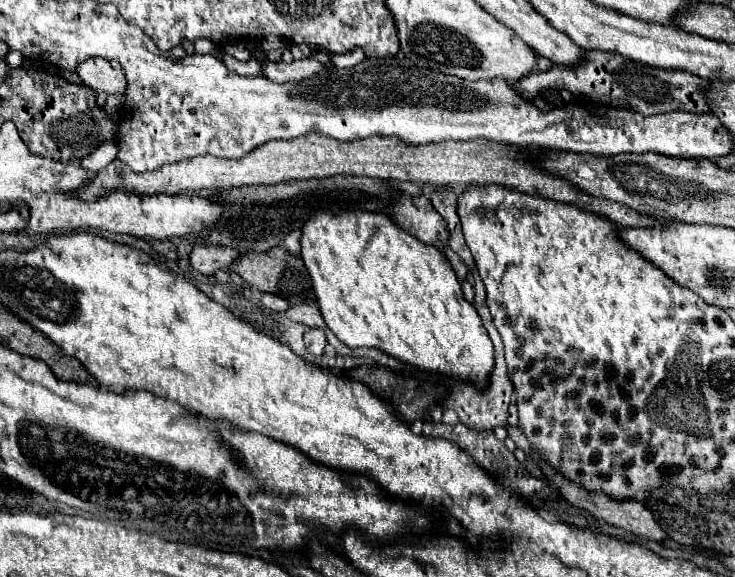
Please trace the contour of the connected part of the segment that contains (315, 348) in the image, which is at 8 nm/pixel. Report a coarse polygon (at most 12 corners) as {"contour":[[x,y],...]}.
{"contour":[[321,329],[305,331],[305,347],[321,357],[327,341]]}

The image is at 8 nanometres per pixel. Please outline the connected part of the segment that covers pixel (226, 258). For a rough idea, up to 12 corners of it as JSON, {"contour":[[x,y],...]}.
{"contour":[[195,245],[191,267],[203,275],[229,271],[239,257],[233,247]]}

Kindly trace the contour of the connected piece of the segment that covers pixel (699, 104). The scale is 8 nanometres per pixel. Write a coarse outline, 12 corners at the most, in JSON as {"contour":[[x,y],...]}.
{"contour":[[605,51],[521,79],[641,115],[709,113],[709,83]]}

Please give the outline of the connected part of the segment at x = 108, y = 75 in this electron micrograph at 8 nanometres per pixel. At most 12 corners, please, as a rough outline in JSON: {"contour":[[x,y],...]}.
{"contour":[[85,59],[77,75],[95,93],[125,93],[125,71],[107,59]]}

